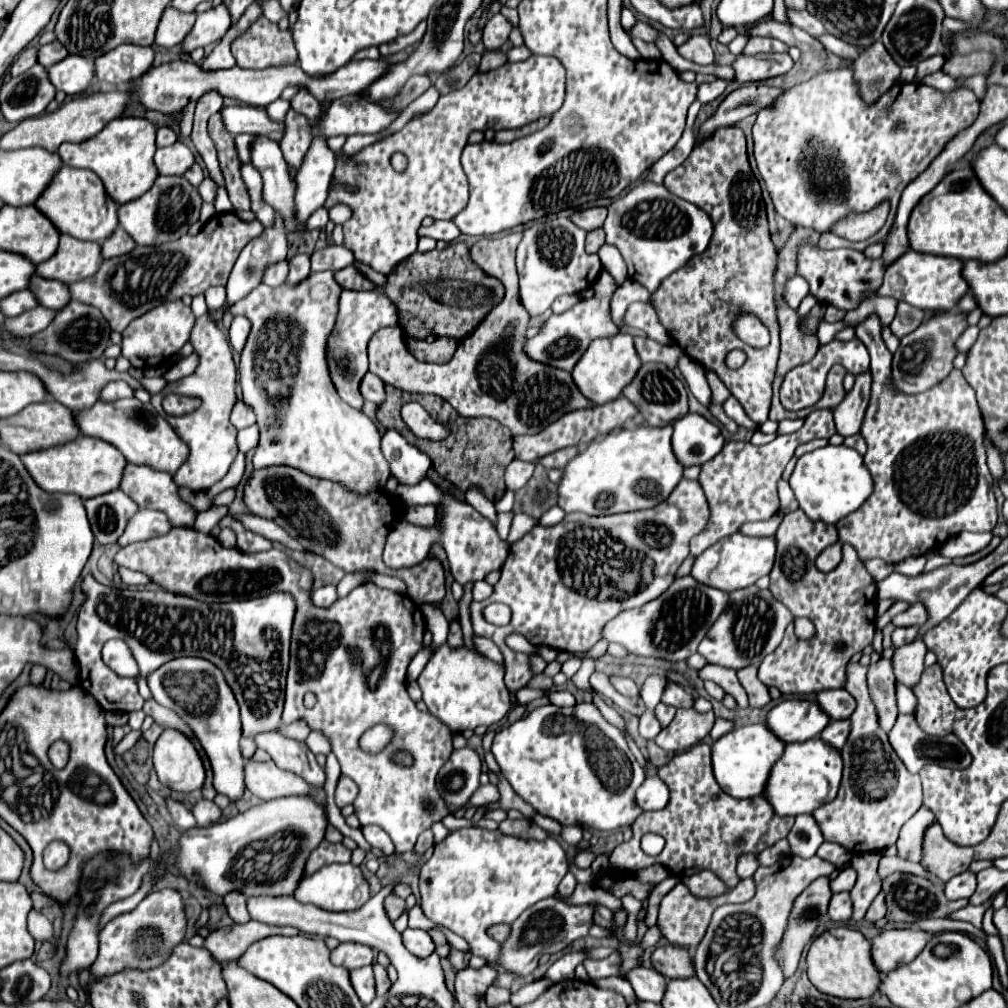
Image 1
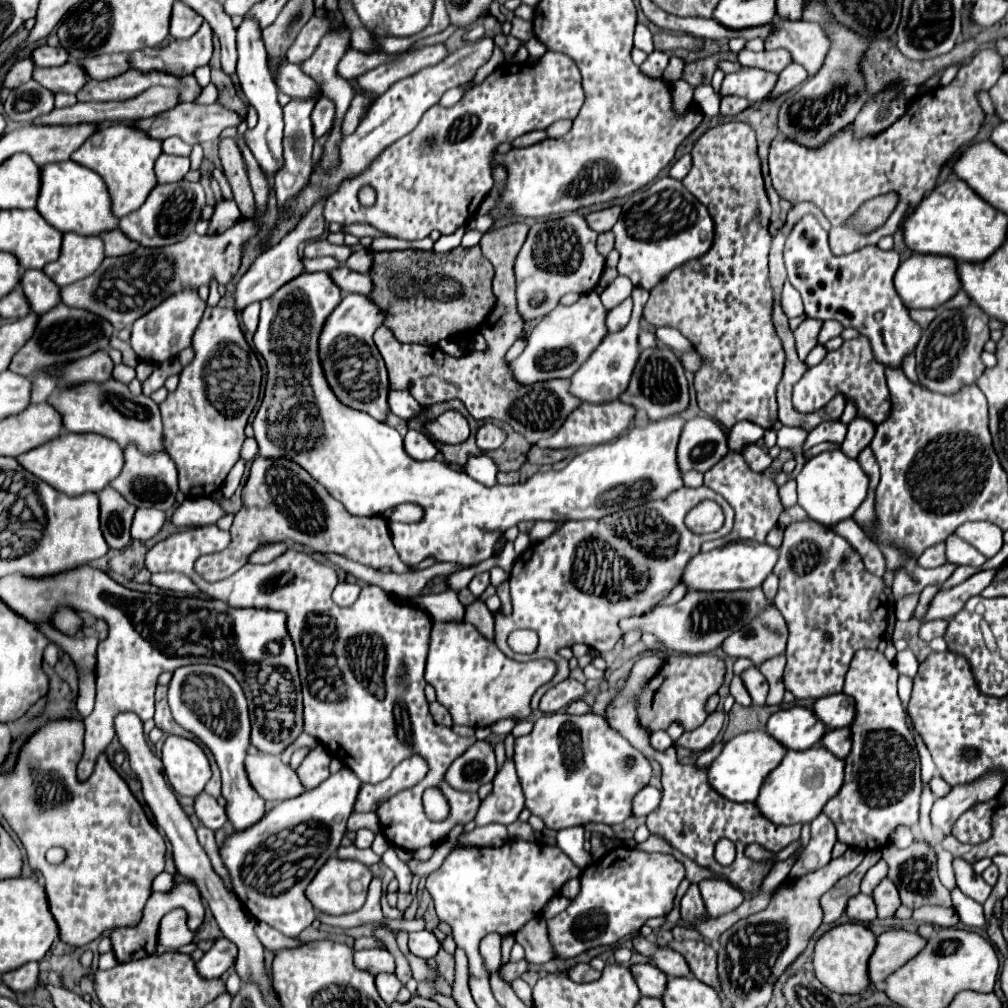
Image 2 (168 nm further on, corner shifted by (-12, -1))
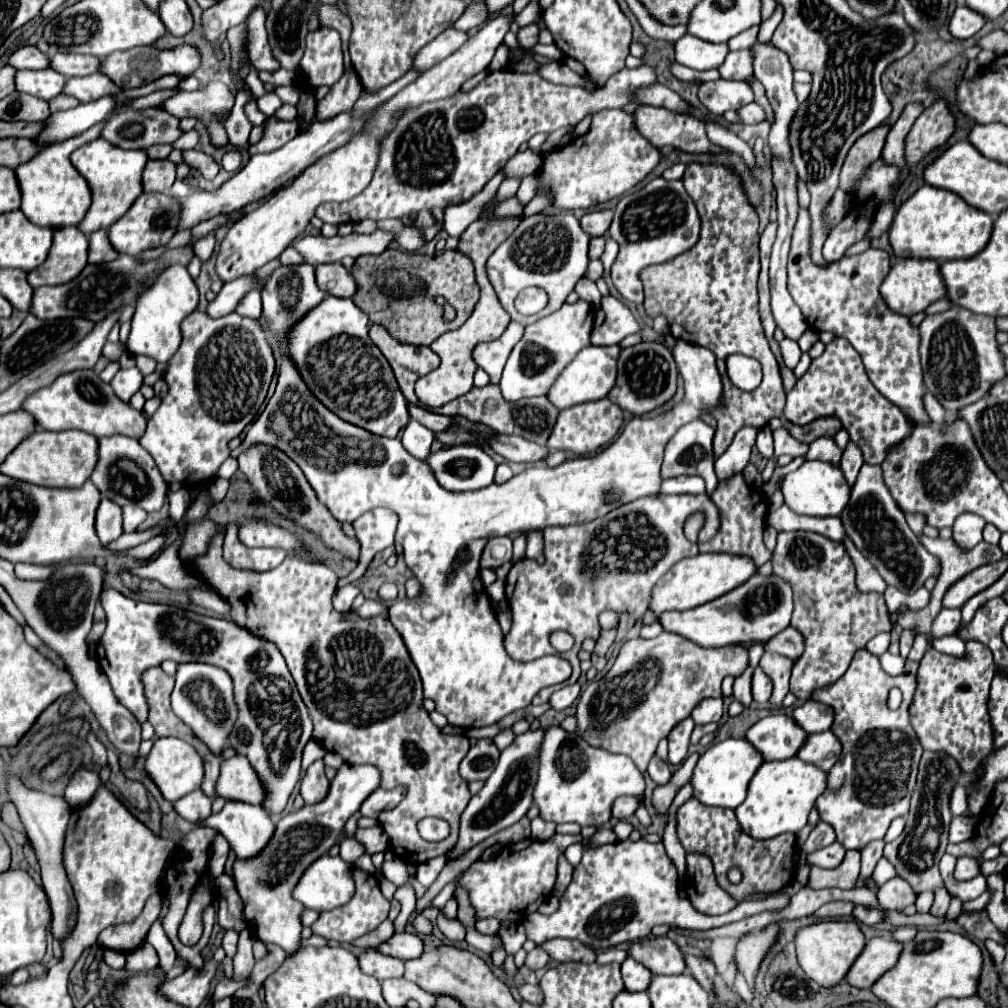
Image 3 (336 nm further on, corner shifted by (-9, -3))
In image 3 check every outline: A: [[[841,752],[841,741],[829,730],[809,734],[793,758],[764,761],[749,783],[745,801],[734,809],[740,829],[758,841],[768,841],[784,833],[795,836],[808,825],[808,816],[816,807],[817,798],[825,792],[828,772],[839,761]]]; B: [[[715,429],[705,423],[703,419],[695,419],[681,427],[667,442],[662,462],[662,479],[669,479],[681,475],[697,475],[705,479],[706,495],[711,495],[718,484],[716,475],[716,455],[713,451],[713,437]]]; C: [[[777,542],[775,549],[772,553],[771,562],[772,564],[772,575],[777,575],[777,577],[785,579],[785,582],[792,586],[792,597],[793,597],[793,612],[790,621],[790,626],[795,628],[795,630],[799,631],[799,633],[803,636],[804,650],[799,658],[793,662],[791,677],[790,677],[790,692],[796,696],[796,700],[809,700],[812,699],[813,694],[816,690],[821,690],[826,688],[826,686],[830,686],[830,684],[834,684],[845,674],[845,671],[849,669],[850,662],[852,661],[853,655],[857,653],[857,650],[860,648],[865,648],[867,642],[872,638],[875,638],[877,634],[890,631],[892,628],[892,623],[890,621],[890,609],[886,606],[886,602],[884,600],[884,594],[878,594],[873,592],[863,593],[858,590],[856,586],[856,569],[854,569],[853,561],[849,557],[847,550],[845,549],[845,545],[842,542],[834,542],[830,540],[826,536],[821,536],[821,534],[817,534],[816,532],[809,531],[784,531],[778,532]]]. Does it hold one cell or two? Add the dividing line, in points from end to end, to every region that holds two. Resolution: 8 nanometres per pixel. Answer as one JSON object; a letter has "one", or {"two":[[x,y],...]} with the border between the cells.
{"A":{"two":[[796,756],[802,761],[817,765],[827,773]]},"B":"one","C":"one"}

